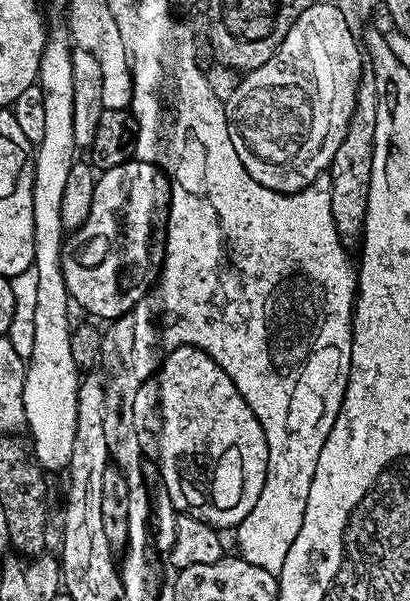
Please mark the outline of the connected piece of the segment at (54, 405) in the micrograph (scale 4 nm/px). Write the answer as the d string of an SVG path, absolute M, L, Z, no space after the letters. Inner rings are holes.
M68 28L48 34L37 79L43 91L43 139L35 146L31 162L33 171L33 269L37 286L33 289L33 346L27 349L25 382L23 383L24 428L29 429L33 457L50 474L68 470L75 443L75 422L79 387L83 380L75 358L71 356L71 320L69 288L64 283L61 250L67 237L61 219L63 190L79 150L73 135L73 80L71 79L71 38Z

